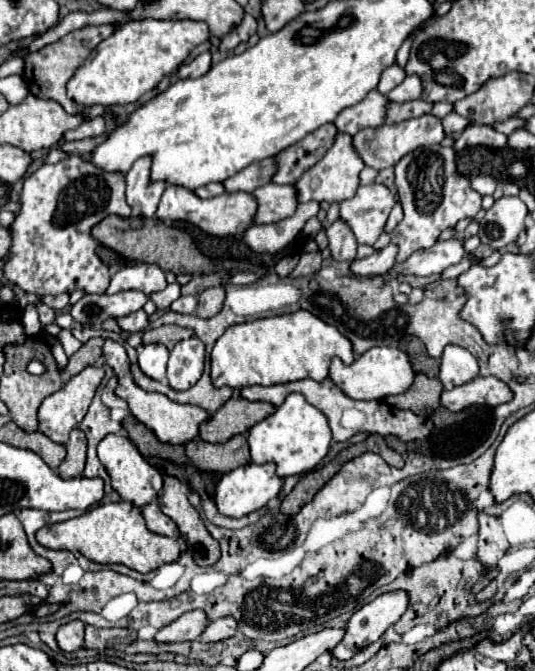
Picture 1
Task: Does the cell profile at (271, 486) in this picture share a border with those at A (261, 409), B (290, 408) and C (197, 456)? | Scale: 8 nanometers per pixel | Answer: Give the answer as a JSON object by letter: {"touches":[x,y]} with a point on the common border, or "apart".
{"A":"apart","B":{"touches":[267,463]},"C":{"touches":[237,467]}}

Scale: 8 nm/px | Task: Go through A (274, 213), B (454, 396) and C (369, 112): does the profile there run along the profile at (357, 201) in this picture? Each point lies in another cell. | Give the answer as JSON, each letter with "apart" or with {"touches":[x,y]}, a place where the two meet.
{"A":"apart","B":"apart","C":"apart"}

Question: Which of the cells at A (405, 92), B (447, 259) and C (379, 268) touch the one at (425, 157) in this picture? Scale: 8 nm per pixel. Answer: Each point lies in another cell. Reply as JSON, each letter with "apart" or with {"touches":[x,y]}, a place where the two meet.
{"A":"apart","B":{"touches":[416,251]},"C":{"touches":[397,250]}}

